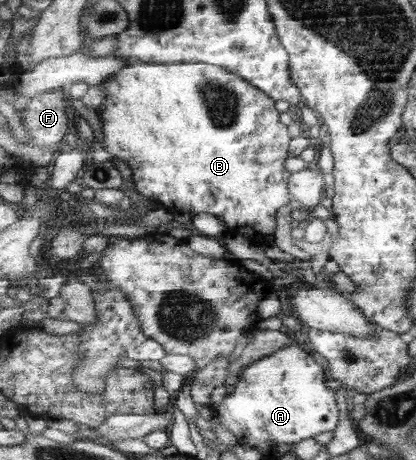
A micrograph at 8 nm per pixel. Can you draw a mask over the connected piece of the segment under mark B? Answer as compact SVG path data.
M133 58L126 59L126 66L116 72L102 84L105 92L105 101L97 109L101 120L103 134L103 148L113 158L125 161L132 169L132 185L134 189L148 199L159 201L168 211L178 213L212 213L226 225L230 231L250 236L258 243L271 242L276 231L276 213L285 205L290 204L293 193L290 191L290 173L286 167L288 160L288 147L292 137L288 134L288 127L282 123L281 113L276 109L276 100L265 91L246 81L242 76L231 72L222 66L209 63L152 63Z

